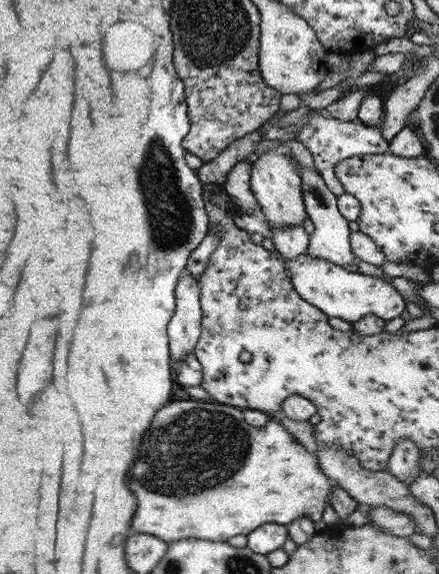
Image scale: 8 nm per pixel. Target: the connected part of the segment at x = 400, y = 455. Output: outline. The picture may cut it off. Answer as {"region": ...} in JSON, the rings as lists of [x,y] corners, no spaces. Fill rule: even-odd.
{"region":[[[398,440],[392,448],[386,471],[405,485],[414,482],[422,471],[418,468],[419,450],[410,440]]]}

